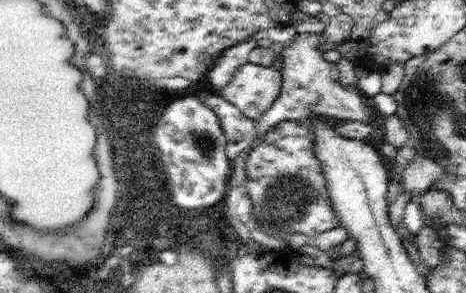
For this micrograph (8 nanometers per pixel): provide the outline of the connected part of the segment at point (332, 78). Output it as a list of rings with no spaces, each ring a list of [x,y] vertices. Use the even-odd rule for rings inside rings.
[[[299,34],[295,42],[283,50],[283,70],[281,70],[281,92],[261,118],[255,120],[255,138],[261,140],[263,134],[279,122],[293,120],[305,122],[305,116],[315,110],[329,116],[331,120],[363,120],[373,122],[369,110],[369,98],[357,92],[357,88],[345,88],[339,84],[339,72],[335,64],[323,60],[323,46],[317,44],[315,34]]]

